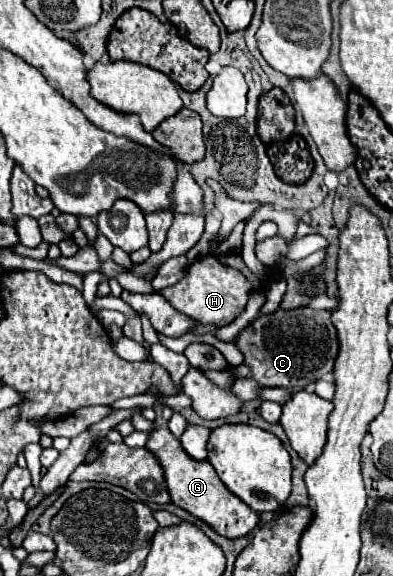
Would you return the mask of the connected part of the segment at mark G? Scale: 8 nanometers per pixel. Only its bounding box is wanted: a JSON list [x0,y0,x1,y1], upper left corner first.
[146,403,260,539]

